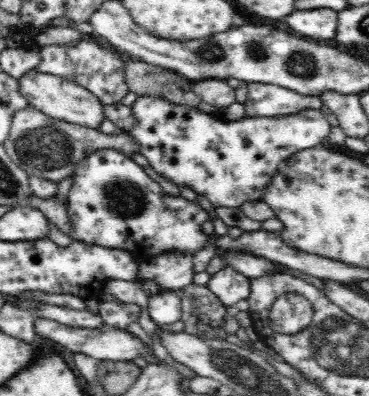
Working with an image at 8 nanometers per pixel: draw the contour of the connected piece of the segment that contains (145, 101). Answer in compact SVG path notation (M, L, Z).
M142 95L137 97L135 102L131 105L133 115L136 119L136 125L128 131L132 138L140 144L140 154L148 159L149 165L161 176L167 180L173 181L177 186L186 186L193 189L196 195L201 194L207 197L214 207L241 207L244 202L262 199L267 185L270 183L272 176L275 174L280 164L282 164L290 155L297 151L305 150L314 146L322 146L326 141L328 133L330 133L330 123L320 110L302 110L298 114L276 116L275 118L265 118L264 116L243 116L238 120L226 120L221 116L206 114L200 111L197 107L178 105L172 103L163 97L152 97L151 95Z

